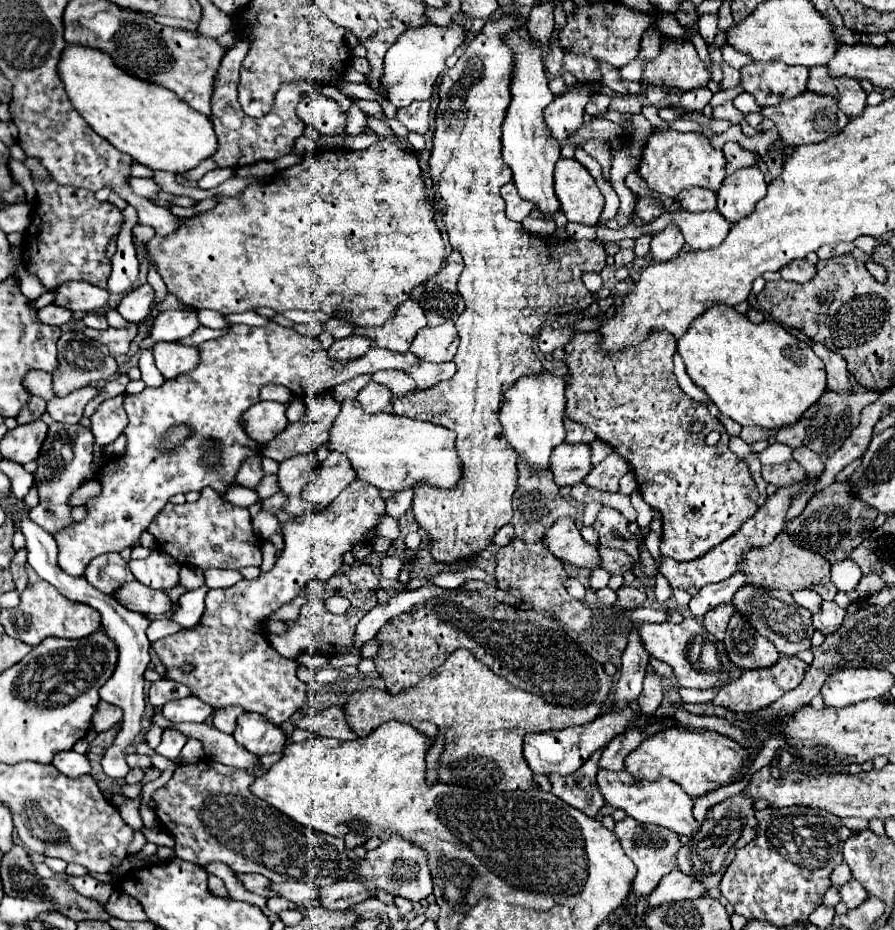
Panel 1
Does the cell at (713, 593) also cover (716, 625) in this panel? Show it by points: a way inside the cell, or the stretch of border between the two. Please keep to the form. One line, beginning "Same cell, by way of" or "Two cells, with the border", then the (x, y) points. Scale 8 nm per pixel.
Two cells, with the border (702, 622), (702, 619), (706, 615), (706, 612), (709, 612), (710, 610), (712, 610), (712, 608), (715, 608), (720, 604), (731, 603)

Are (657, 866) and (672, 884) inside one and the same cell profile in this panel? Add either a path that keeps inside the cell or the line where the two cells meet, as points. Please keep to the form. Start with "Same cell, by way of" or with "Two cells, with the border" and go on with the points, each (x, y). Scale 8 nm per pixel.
Two cells, with the border (647, 897), (660, 885), (660, 880), (664, 876), (667, 876), (678, 867)

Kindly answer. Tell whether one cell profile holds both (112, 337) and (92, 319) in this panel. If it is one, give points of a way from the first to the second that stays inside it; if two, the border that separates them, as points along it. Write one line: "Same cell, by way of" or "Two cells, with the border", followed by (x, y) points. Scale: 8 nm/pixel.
Two cells, with the border (86, 327), (98, 330), (105, 330), (109, 327)

